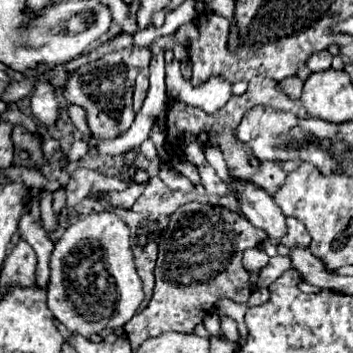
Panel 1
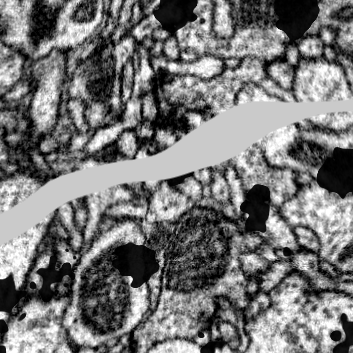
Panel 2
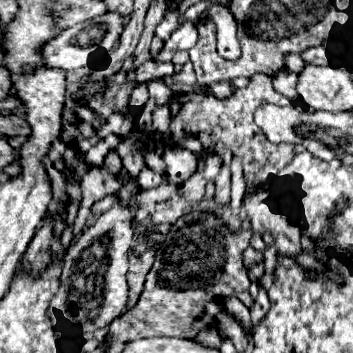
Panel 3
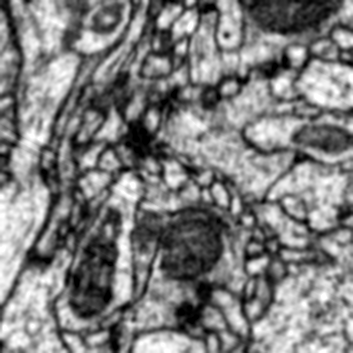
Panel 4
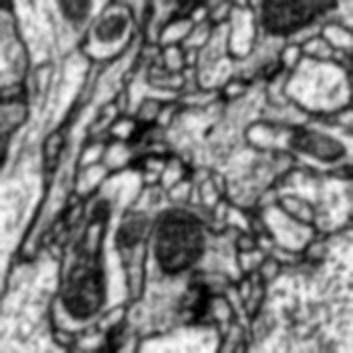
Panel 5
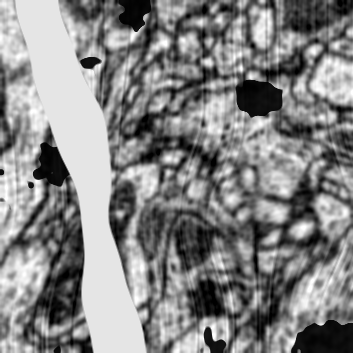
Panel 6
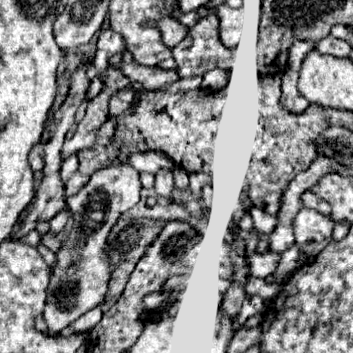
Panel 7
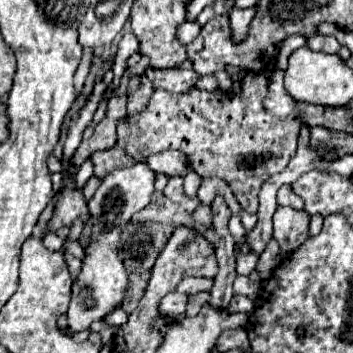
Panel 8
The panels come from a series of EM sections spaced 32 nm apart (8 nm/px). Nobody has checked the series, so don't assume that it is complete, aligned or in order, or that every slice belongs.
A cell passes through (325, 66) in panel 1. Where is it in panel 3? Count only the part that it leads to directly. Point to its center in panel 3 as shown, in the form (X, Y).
(315, 56)

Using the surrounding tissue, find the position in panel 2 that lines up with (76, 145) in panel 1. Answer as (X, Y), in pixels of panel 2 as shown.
(72, 140)

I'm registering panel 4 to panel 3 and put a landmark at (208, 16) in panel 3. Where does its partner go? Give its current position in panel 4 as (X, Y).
(209, 2)

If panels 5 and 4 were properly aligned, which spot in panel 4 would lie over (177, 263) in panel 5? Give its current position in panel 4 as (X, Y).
(183, 268)

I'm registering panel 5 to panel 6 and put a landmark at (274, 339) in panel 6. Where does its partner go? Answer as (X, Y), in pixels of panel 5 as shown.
(260, 331)

